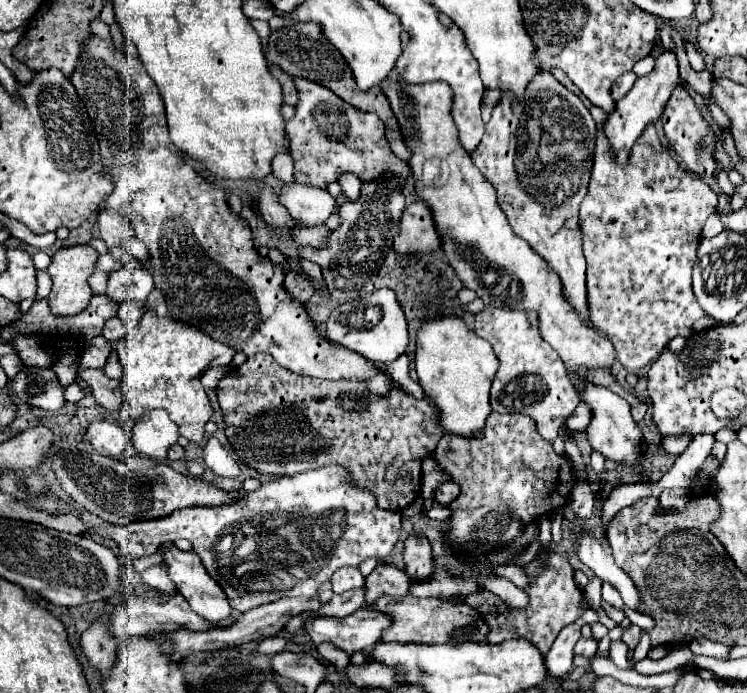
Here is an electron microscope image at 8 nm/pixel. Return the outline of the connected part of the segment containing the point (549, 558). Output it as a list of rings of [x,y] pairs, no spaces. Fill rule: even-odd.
[[[553,548],[539,552],[537,560],[541,562],[541,572],[537,576],[529,576],[529,586],[525,588],[529,596],[527,608],[507,608],[505,612],[497,614],[483,614],[483,622],[489,626],[487,642],[499,644],[511,638],[527,638],[545,654],[553,646],[557,634],[565,626],[573,623],[581,616],[581,598],[583,592],[573,582],[573,568],[569,562],[557,554]]]

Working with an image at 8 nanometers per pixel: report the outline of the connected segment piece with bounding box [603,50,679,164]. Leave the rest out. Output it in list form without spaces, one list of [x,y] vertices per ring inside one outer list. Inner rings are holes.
[[[665,50],[663,54],[657,56],[655,60],[655,68],[651,70],[651,74],[641,76],[635,80],[633,88],[627,92],[627,96],[623,96],[617,104],[615,104],[615,112],[609,114],[607,124],[603,126],[603,132],[613,148],[613,156],[617,164],[627,164],[629,160],[629,152],[631,146],[635,144],[635,140],[641,136],[641,132],[649,126],[655,124],[661,118],[661,112],[665,110],[665,104],[673,92],[673,88],[679,84],[679,66],[677,66],[677,58],[673,52]]]

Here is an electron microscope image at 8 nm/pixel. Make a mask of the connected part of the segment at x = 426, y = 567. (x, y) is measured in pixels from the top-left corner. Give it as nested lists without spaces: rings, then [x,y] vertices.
[[[413,534],[405,542],[405,568],[413,582],[423,582],[433,574],[433,554],[431,544],[423,534]]]

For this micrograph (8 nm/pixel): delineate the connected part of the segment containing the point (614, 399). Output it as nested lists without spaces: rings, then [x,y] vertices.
[[[575,374],[575,376],[585,384],[585,388],[577,390],[579,400],[583,404],[587,404],[593,412],[589,428],[587,428],[587,440],[589,440],[591,448],[601,452],[607,460],[613,460],[613,462],[625,462],[625,464],[643,462],[643,456],[639,454],[639,442],[643,440],[643,436],[641,436],[637,422],[631,418],[629,402],[605,386],[595,386],[595,384],[587,382],[585,378],[581,378],[579,374]]]

